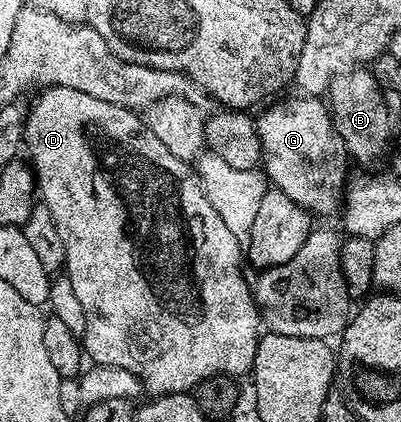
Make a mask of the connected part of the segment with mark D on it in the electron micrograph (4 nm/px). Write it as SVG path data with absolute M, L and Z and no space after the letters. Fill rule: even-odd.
M49 87L39 94L36 104L33 102L28 109L23 146L34 170L39 198L50 209L50 217L54 217L54 225L58 225L58 233L62 236L62 245L66 245L66 277L70 285L74 285L78 302L86 313L86 333L82 336L85 356L95 365L128 369L140 379L143 390L147 394L149 391L152 397L195 392L197 385L206 381L206 377L215 375L247 376L254 365L254 353L262 334L262 316L253 288L249 280L248 283L244 280L244 271L240 268L242 244L234 233L230 233L222 217L218 217L214 205L210 205L210 197L206 197L199 174L189 164L174 157L174 153L170 153L170 149L166 149L166 145L150 133L143 118L133 108L101 101L98 97L90 97L90 93L69 87Z

